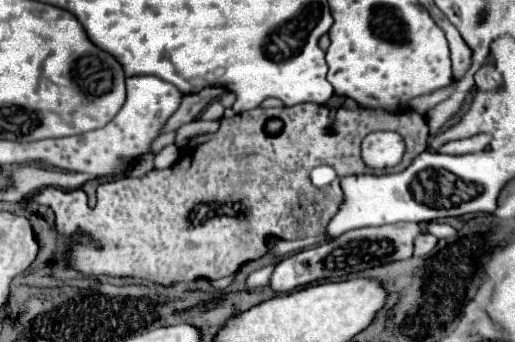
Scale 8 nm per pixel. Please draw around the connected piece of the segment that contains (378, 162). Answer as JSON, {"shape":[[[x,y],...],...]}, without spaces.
{"shape":[[[376,131],[362,141],[362,159],[372,169],[394,167],[402,159],[402,137],[392,131]]]}

